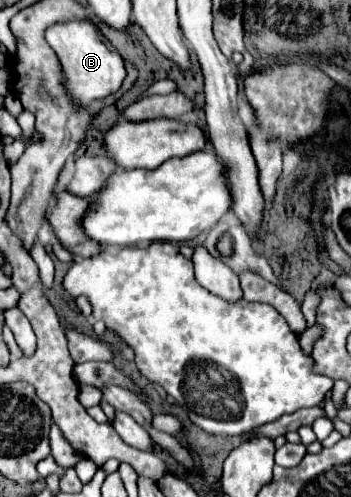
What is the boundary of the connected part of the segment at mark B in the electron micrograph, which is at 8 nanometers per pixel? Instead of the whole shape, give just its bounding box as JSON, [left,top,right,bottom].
[46,19,126,107]

